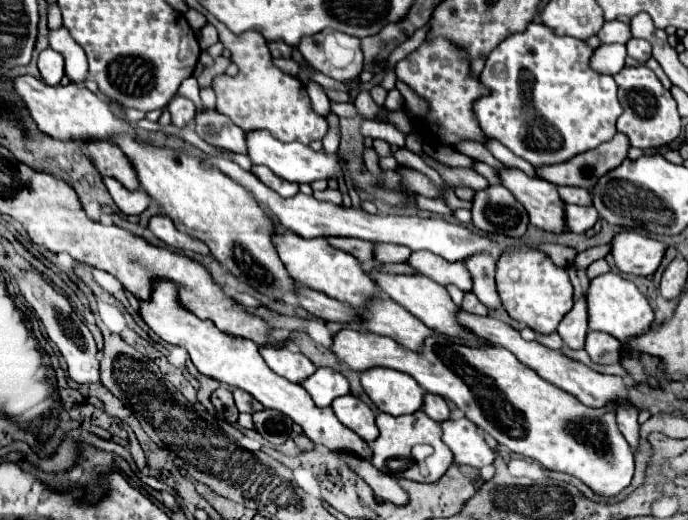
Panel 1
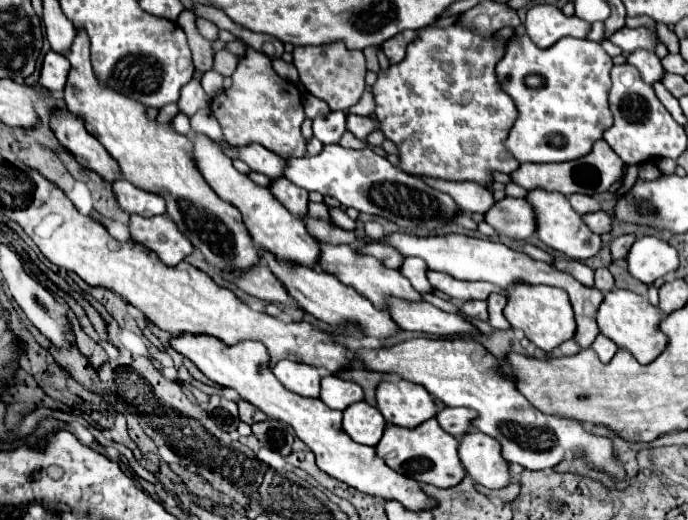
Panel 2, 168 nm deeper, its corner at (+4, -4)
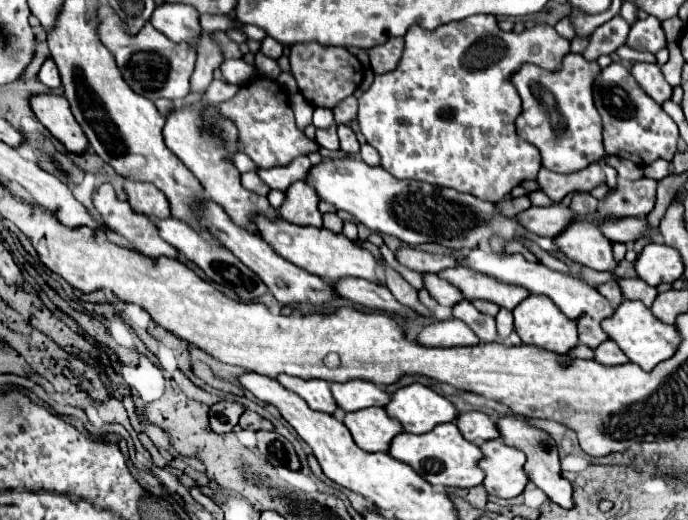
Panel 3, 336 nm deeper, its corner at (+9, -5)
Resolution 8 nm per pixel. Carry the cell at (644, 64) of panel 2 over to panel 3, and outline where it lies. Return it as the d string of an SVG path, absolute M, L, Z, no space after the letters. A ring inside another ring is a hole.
M636 62L630 72L632 72L634 80L640 84L640 88L648 96L652 96L658 104L662 104L664 100L668 100L672 96L672 86L666 82L666 78L664 78L658 64Z

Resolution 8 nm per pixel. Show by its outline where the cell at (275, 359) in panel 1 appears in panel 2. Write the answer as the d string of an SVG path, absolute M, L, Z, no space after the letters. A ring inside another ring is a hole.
M279 361L273 369L275 377L293 393L303 397L319 397L321 391L321 373L319 369L305 365L305 363L293 363L293 361Z

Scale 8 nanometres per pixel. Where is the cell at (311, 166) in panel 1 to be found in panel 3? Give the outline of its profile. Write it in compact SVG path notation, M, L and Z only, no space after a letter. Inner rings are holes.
M324 158L308 170L304 182L316 190L320 200L336 206L338 210L350 212L370 230L396 236L410 246L438 242L452 250L472 250L482 240L490 240L492 234L500 234L504 242L512 242L516 234L522 234L532 238L546 252L556 250L550 238L528 234L514 218L500 216L492 202L484 202L472 194L452 188L432 186L428 182L404 182L392 178L392 174L388 174L382 166L368 166L360 158Z

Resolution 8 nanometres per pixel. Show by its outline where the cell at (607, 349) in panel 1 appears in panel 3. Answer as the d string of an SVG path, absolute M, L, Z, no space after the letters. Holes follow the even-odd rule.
M604 340L604 342L594 350L594 360L600 362L600 364L606 364L606 366L628 362L626 354L624 354L624 352L616 346L616 342L612 342L612 340Z

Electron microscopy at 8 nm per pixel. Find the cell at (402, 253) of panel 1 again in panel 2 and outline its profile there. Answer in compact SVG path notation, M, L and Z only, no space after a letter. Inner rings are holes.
M407 257L401 267L401 273L411 281L413 289L417 289L419 293L433 293L435 291L435 287L427 279L427 271L429 271L429 267L419 257Z

